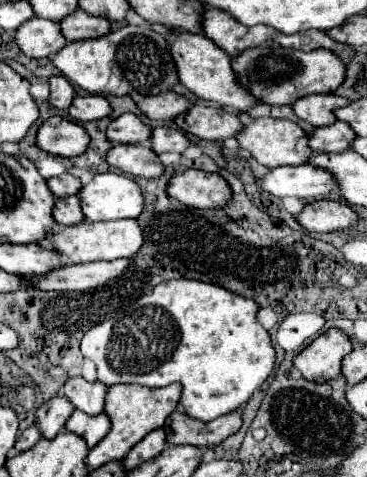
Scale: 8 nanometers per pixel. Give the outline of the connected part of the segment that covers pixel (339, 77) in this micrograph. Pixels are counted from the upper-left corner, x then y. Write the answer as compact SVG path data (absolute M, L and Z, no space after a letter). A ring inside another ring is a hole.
M259 45L245 49L237 57L233 57L231 67L239 85L247 89L247 93L251 93L259 103L267 105L291 105L305 95L333 93L345 79L345 63L329 49L299 51L279 45Z

